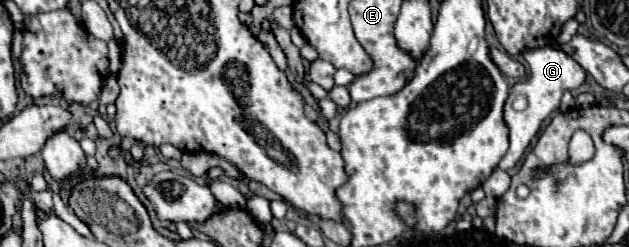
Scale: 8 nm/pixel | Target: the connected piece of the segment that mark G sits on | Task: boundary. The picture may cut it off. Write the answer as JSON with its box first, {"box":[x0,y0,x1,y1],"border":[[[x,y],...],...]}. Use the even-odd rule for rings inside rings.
{"box":[499,45,585,171],"border":[[[547,45],[541,49],[531,49],[525,51],[525,61],[529,63],[529,77],[525,79],[525,85],[515,85],[509,93],[507,105],[505,105],[505,123],[509,127],[509,151],[505,153],[505,157],[499,161],[499,169],[509,171],[515,167],[515,163],[523,157],[525,149],[529,147],[531,139],[539,133],[541,123],[555,111],[559,109],[559,101],[561,95],[565,91],[573,91],[577,87],[581,87],[585,83],[585,69],[581,69],[581,65],[577,65],[577,61],[573,61],[573,57],[569,57],[569,53],[565,53],[559,45]],[[517,97],[527,97],[527,107],[523,111],[513,109],[513,101]]]}

